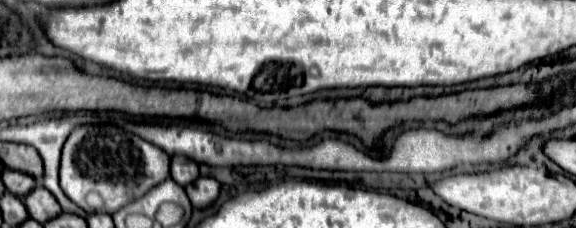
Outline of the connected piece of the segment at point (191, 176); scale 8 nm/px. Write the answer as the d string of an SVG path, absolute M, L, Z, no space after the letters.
M172 156L172 164L170 164L170 176L180 184L186 186L190 182L194 182L200 174L198 174L198 164L194 160L190 160L188 156Z

